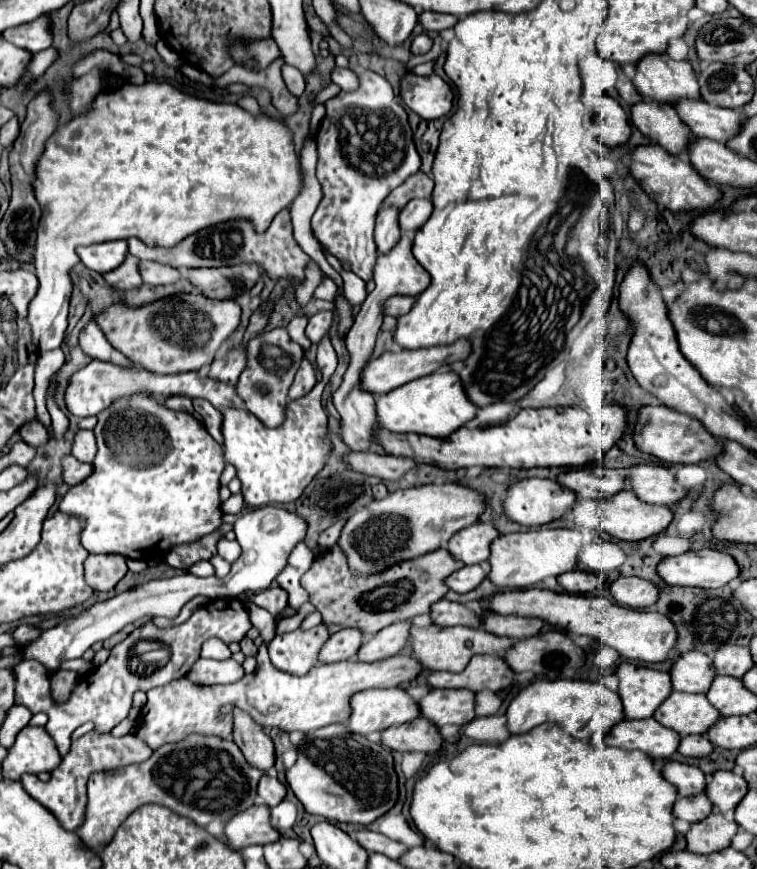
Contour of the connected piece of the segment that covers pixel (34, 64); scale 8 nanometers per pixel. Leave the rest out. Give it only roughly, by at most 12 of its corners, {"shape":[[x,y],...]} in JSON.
{"shape":[[55,48],[35,54],[29,74],[43,74],[57,58]]}

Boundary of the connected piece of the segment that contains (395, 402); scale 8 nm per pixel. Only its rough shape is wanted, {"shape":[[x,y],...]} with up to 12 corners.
{"shape":[[451,370],[377,398],[377,424],[445,438],[477,416]]}

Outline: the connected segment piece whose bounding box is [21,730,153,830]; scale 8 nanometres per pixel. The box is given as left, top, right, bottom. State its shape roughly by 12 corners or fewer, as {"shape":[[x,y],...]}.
{"shape":[[91,730],[71,744],[49,782],[21,784],[65,830],[83,824],[95,770],[137,764],[153,750],[137,736]]}

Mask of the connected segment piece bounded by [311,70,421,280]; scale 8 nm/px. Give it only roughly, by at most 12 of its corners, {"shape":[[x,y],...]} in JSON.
{"shape":[[391,84],[325,102],[311,228],[359,278],[375,216],[419,172]]}

